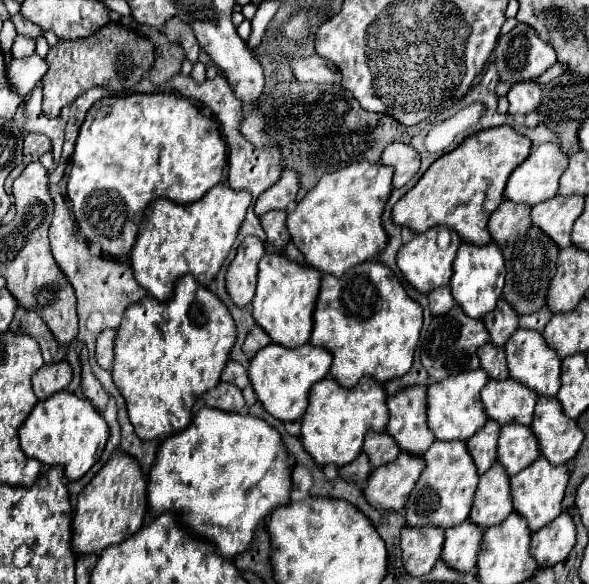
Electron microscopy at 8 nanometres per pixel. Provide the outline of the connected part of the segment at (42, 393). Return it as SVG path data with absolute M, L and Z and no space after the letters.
M66 360L56 362L56 364L44 364L34 374L34 392L38 400L46 400L56 392L66 390L70 380L72 380L72 368Z

